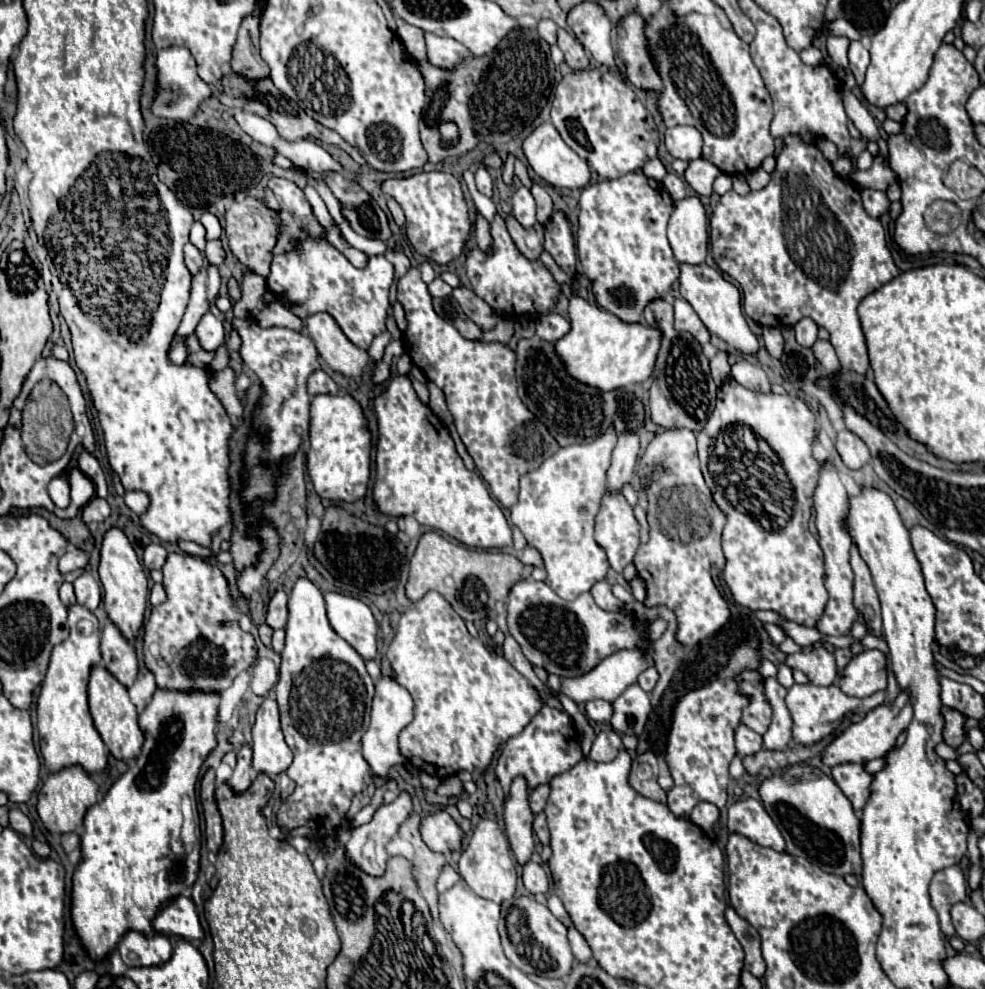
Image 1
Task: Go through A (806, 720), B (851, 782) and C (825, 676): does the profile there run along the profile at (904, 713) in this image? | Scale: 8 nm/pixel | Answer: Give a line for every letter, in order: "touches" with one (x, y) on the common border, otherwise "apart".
A: touches (873, 709)
B: touches (848, 764)
C: apart

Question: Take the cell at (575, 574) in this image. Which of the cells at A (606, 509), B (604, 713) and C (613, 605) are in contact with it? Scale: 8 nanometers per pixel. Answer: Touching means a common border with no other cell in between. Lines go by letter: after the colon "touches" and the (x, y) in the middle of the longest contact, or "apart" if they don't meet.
A: touches (594, 531)
B: apart
C: touches (597, 581)

